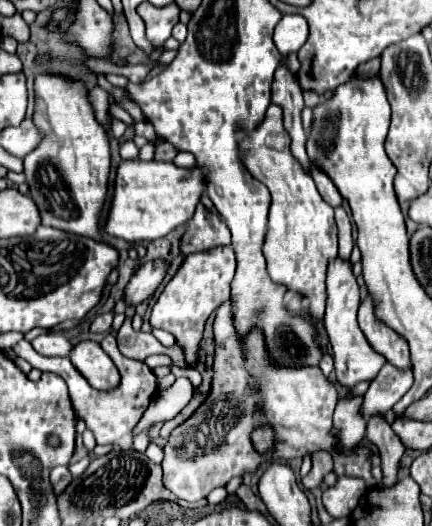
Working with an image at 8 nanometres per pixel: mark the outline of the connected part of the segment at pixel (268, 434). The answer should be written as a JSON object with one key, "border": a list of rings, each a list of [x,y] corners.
{"border":[[[262,426],[258,428],[254,434],[252,434],[252,440],[254,440],[254,446],[258,448],[258,452],[266,452],[272,448],[272,442],[274,442],[274,432],[270,426]]]}

